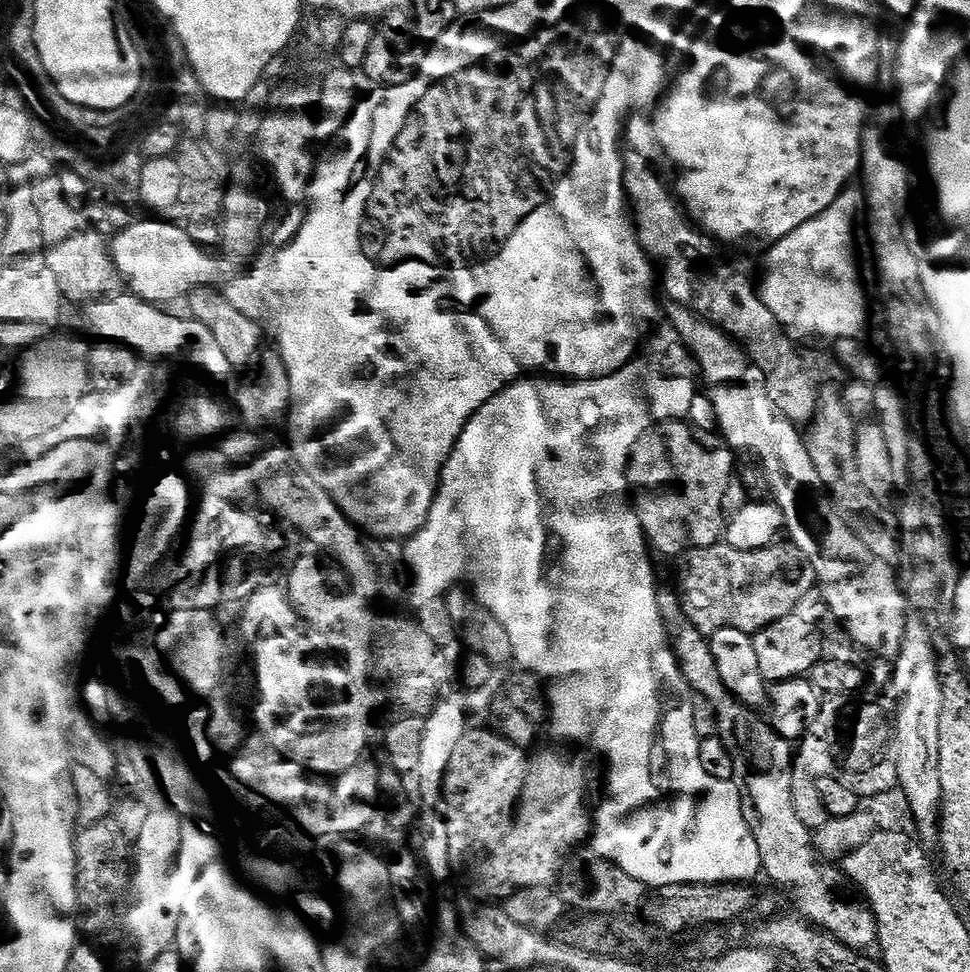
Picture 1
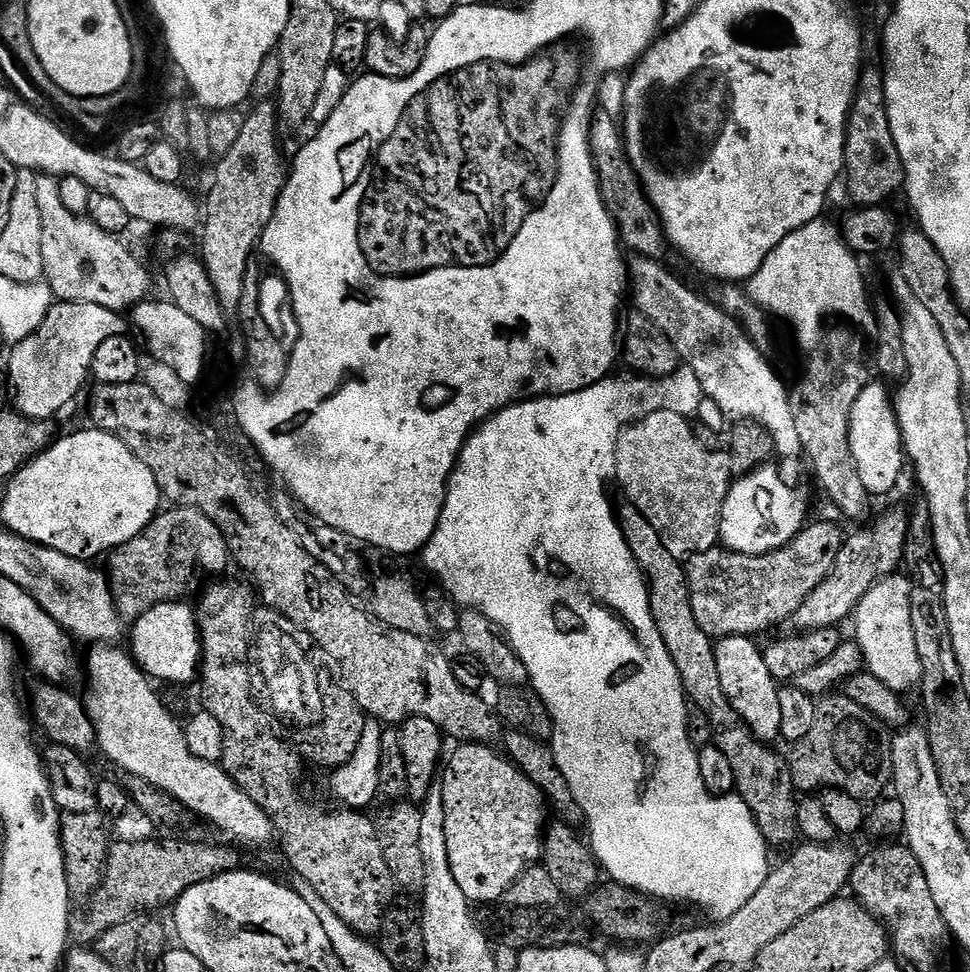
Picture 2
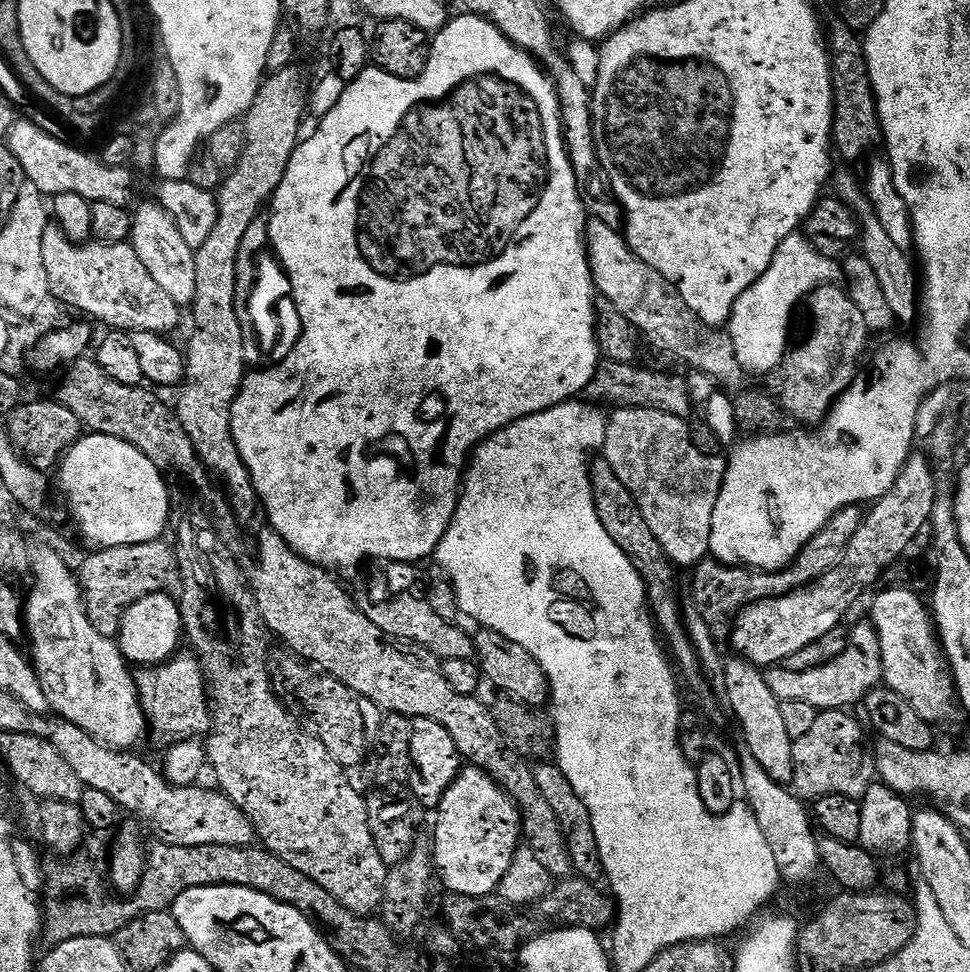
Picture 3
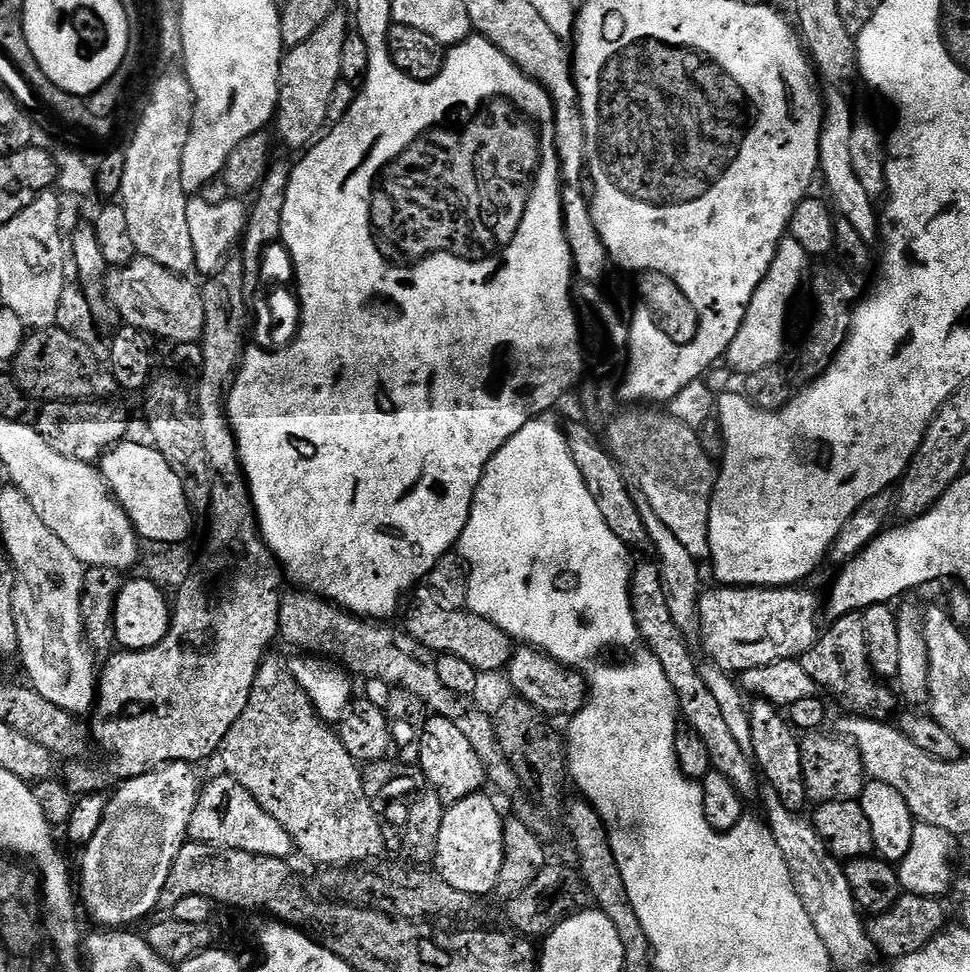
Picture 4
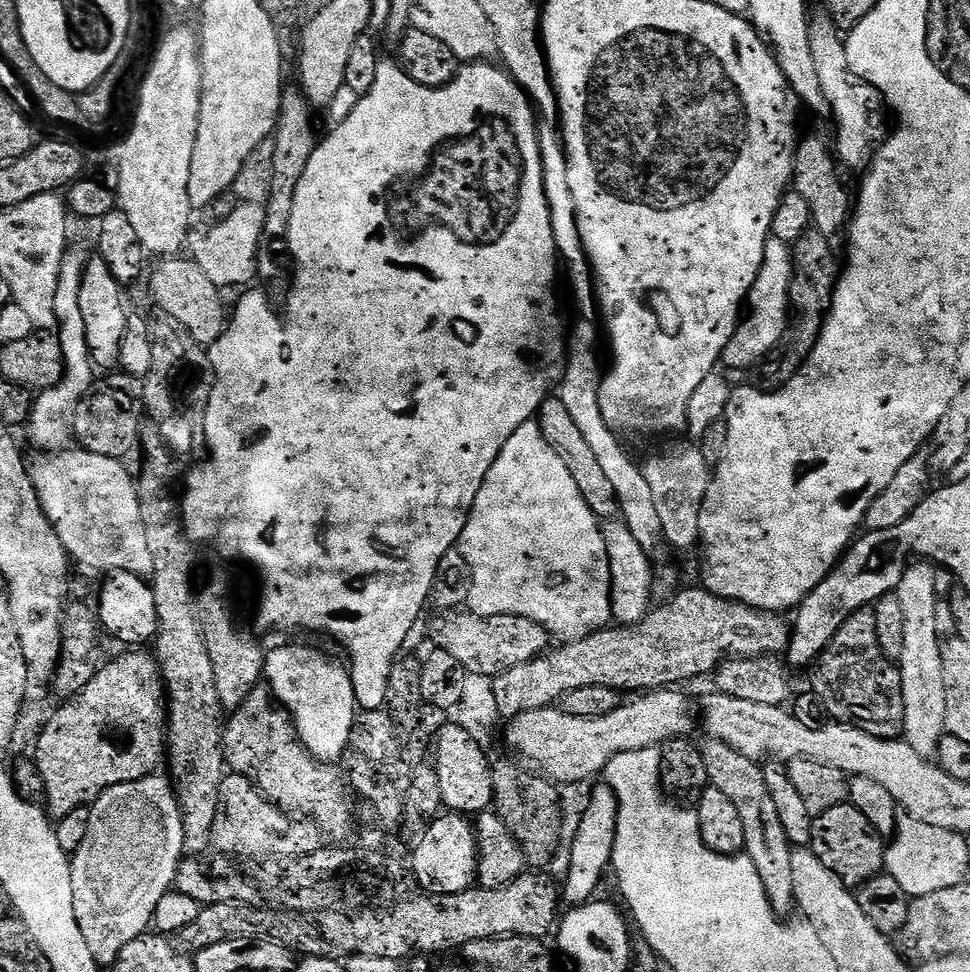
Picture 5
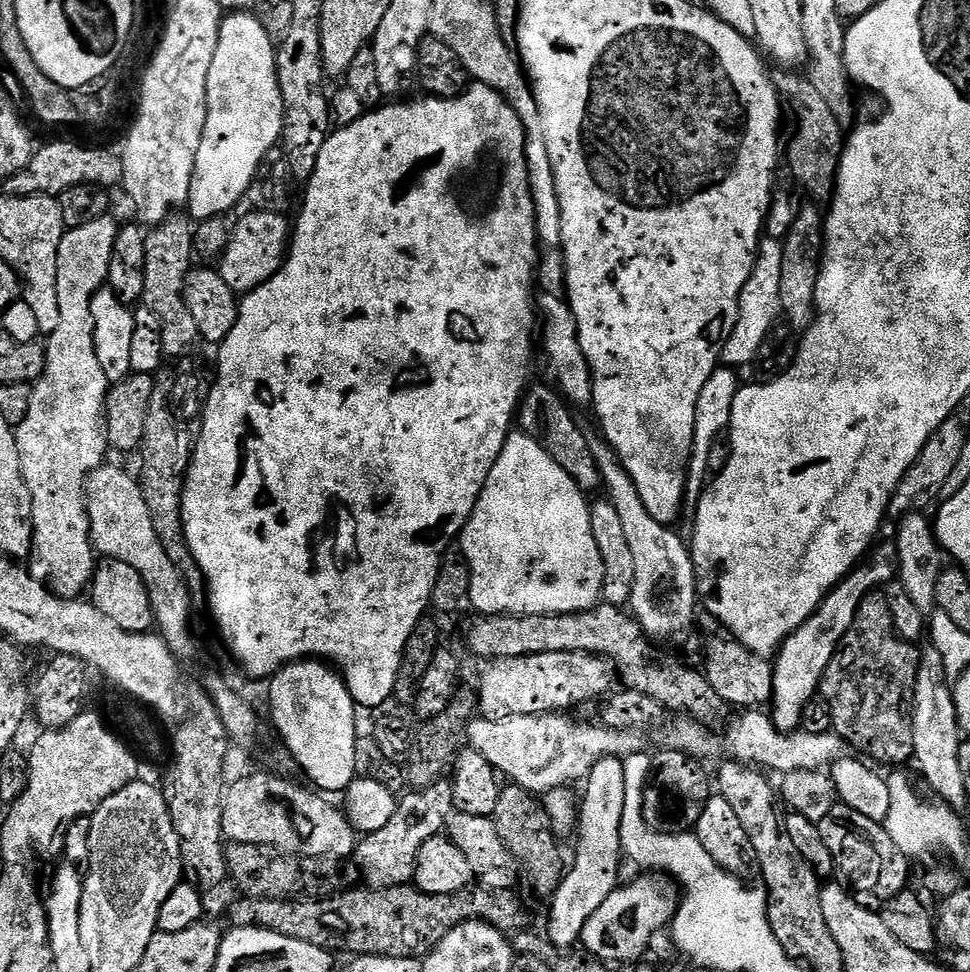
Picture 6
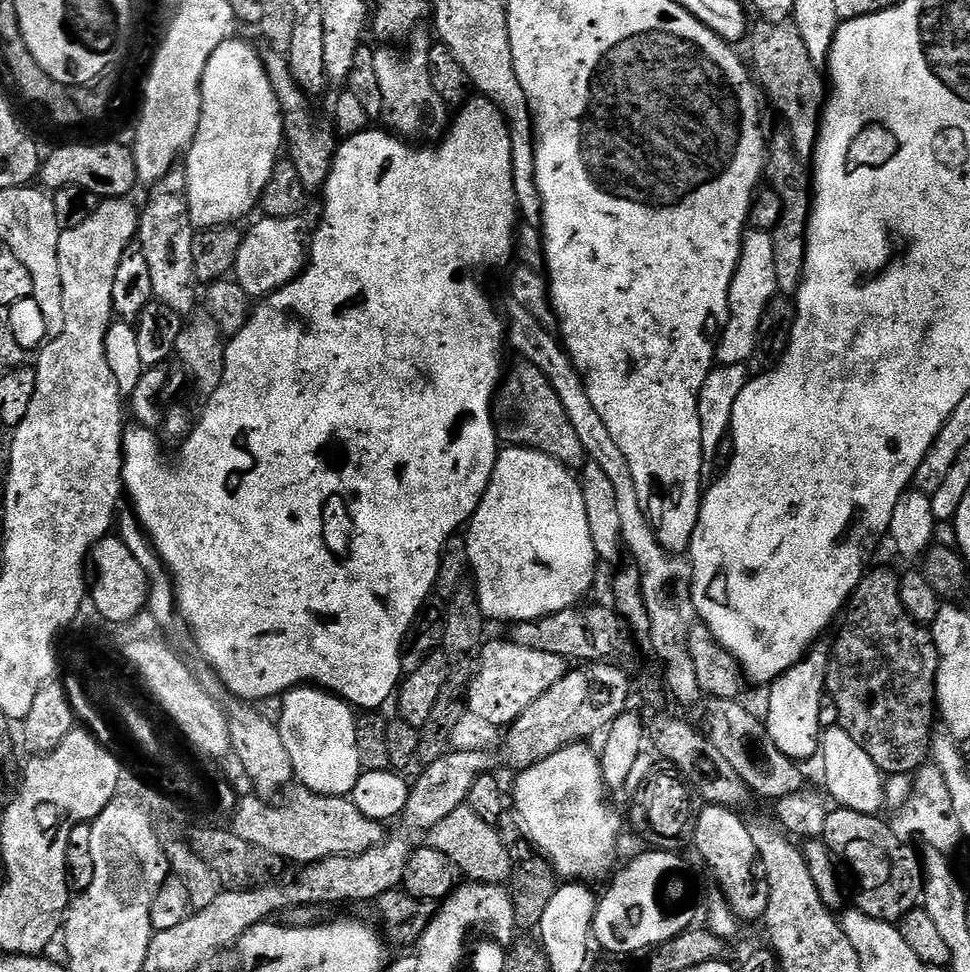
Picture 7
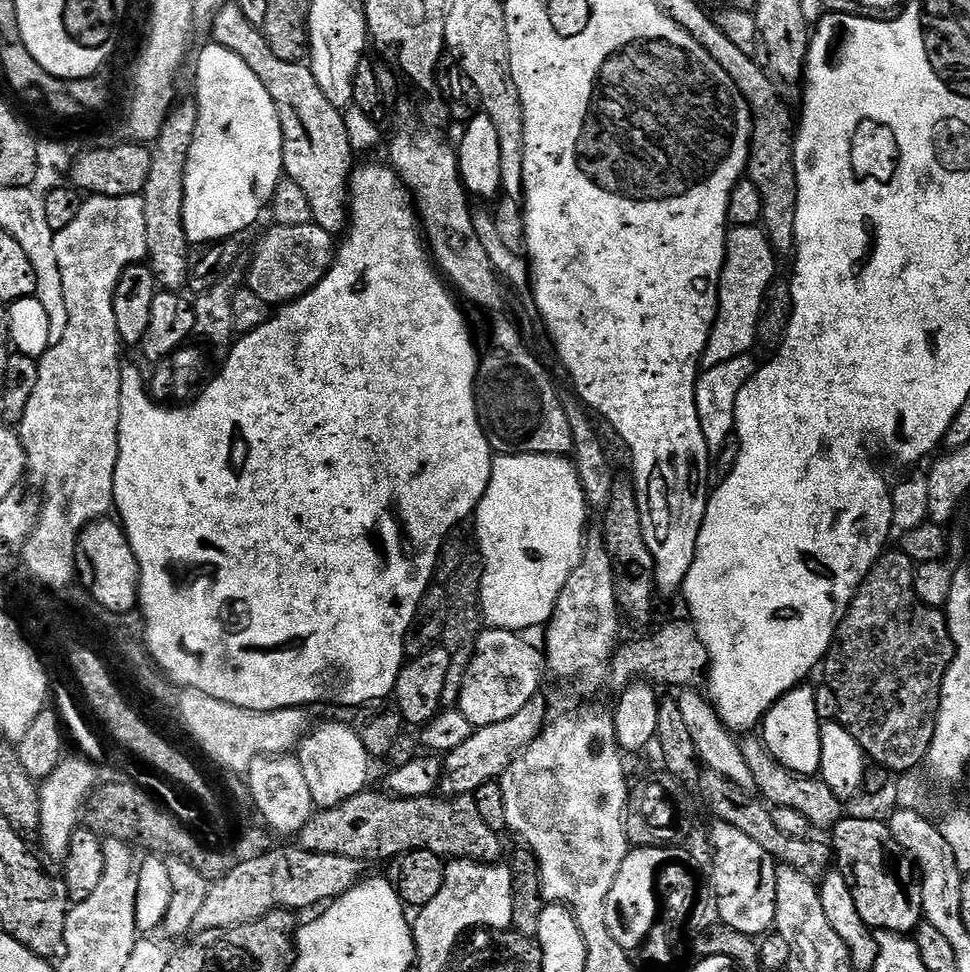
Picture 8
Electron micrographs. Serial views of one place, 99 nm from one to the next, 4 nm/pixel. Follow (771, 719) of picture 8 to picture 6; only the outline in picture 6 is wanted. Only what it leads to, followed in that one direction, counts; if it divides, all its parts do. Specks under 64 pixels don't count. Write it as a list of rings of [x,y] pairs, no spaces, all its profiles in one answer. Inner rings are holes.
[[[888,543],[878,548],[871,553],[867,562],[857,564],[848,573],[848,577],[841,580],[828,593],[828,597],[820,603],[816,613],[805,624],[798,626],[794,634],[787,636],[775,653],[772,665],[774,690],[770,704],[776,709],[771,709],[770,715],[778,730],[794,732],[800,728],[802,710],[806,702],[810,702],[810,698],[818,695],[826,666],[830,666],[830,658],[834,658],[838,650],[838,642],[846,634],[846,630],[850,630],[850,622],[854,622],[854,614],[858,606],[869,592],[893,583],[898,572],[895,547]]]

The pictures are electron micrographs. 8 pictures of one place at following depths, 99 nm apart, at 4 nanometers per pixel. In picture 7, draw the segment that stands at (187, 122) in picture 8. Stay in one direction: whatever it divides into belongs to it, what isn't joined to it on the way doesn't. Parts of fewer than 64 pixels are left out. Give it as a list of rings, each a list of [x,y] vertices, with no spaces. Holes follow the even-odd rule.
[[[177,166],[166,173],[157,184],[151,185],[148,201],[139,209],[140,226],[138,247],[146,254],[150,265],[150,282],[154,285],[153,297],[182,318],[197,311],[194,274],[194,225],[188,213],[188,178],[183,167]]]

